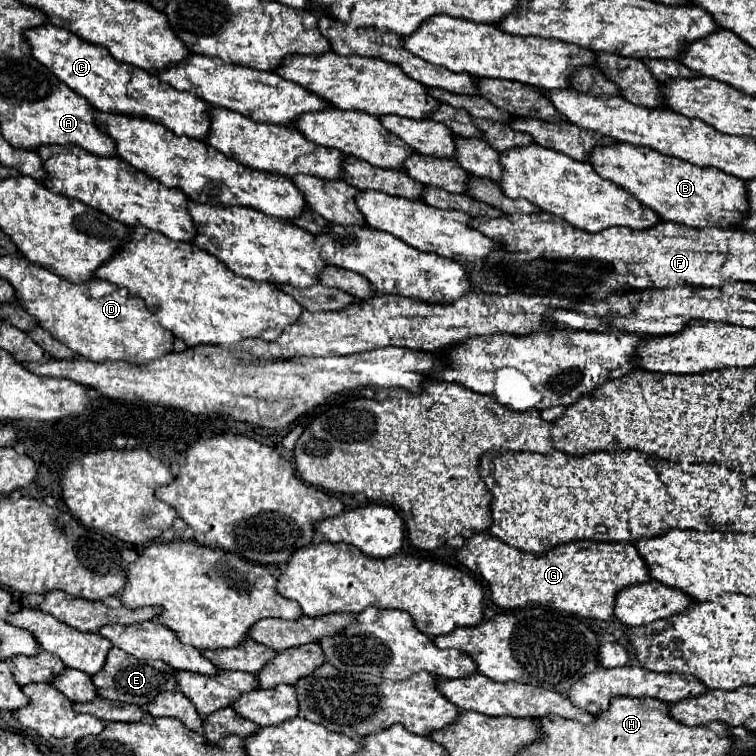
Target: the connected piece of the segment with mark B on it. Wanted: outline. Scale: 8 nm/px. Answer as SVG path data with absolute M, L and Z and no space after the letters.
M627 142L595 148L587 162L597 170L597 174L615 182L623 190L631 192L641 204L655 210L661 220L695 228L717 226L727 230L741 224L743 216L747 216L749 204L745 182L721 170L699 168L685 160L663 156L645 146L633 146Z

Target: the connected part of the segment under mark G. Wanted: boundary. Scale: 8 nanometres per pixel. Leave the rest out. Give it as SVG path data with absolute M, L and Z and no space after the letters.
M481 532L465 540L465 544L457 550L457 560L465 564L471 572L483 576L483 580L489 584L489 590L491 590L491 602L503 610L551 606L561 612L569 612L581 618L595 618L595 620L613 618L613 604L615 604L615 596L619 590L623 590L629 584L641 584L641 582L651 580L643 558L639 556L639 552L635 550L631 542L579 540L579 542L559 544L545 554L533 554L533 552L521 552L517 548L511 548L499 538L489 536L487 532Z

